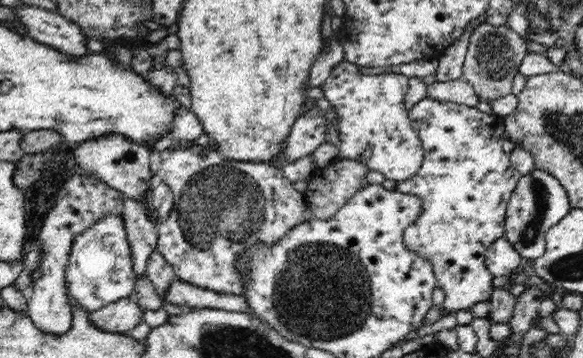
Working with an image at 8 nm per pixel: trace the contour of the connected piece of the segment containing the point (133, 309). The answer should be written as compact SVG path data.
M136 298L119 299L88 313L88 320L104 332L128 335L142 320L143 309Z

